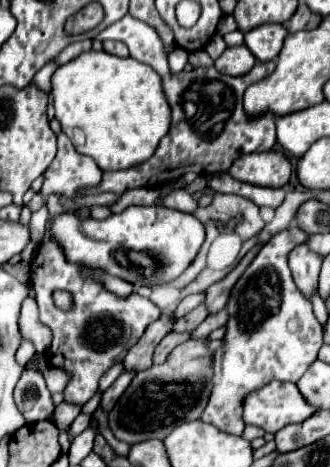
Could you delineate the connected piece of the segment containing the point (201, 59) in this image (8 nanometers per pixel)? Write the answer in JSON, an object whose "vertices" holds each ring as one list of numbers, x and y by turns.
{"vertices":[[205,50,191,52,191,54,189,54,189,62,191,62,195,68,199,68,199,66,203,66,203,68,207,68,207,66,213,66,213,60,209,58,209,54,207,54]]}

